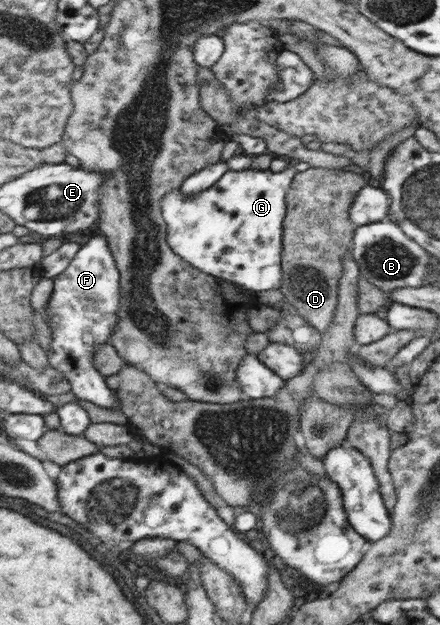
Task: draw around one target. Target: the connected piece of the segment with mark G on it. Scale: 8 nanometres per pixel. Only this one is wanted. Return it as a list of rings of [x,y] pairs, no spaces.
[[[290,165],[281,172],[269,170],[231,171],[224,173],[215,185],[195,194],[173,189],[162,199],[160,208],[168,221],[168,244],[173,252],[193,267],[221,277],[252,292],[267,292],[281,287],[281,231],[284,231],[285,195],[291,191],[295,171]]]

